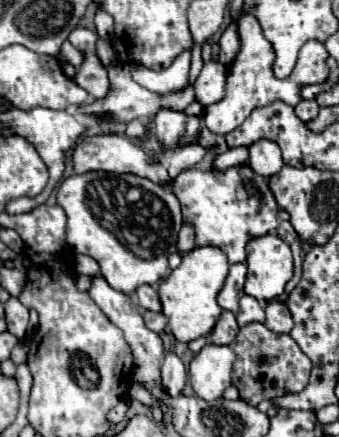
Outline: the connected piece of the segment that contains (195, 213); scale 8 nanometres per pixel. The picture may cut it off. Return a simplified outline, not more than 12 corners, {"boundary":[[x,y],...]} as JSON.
{"boundary":[[249,165],[173,181],[195,243],[231,265],[279,225]]}

